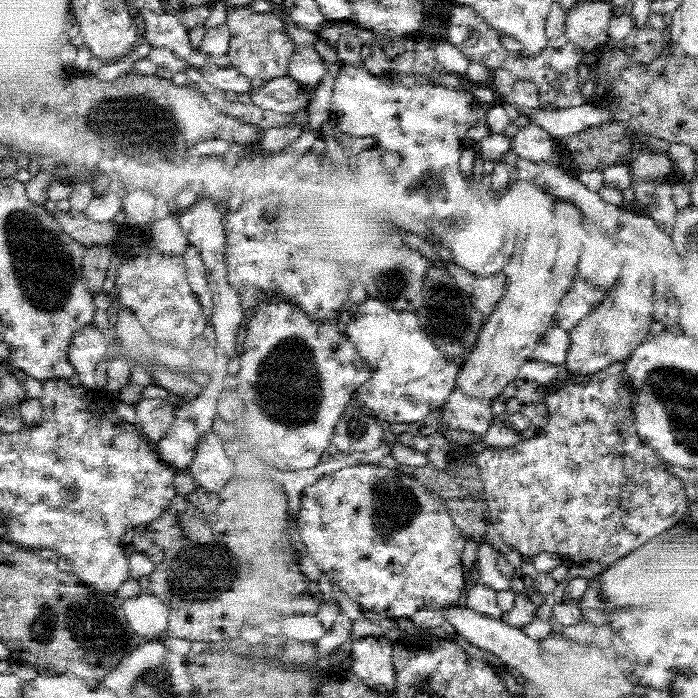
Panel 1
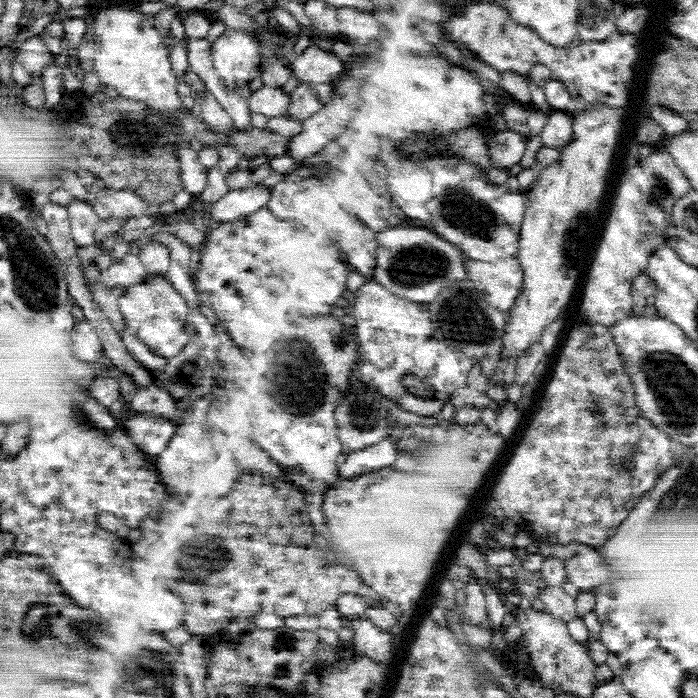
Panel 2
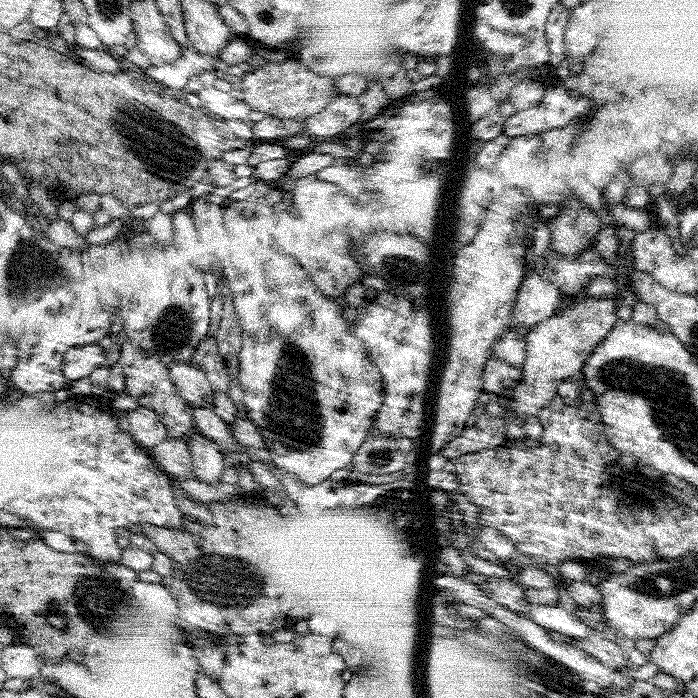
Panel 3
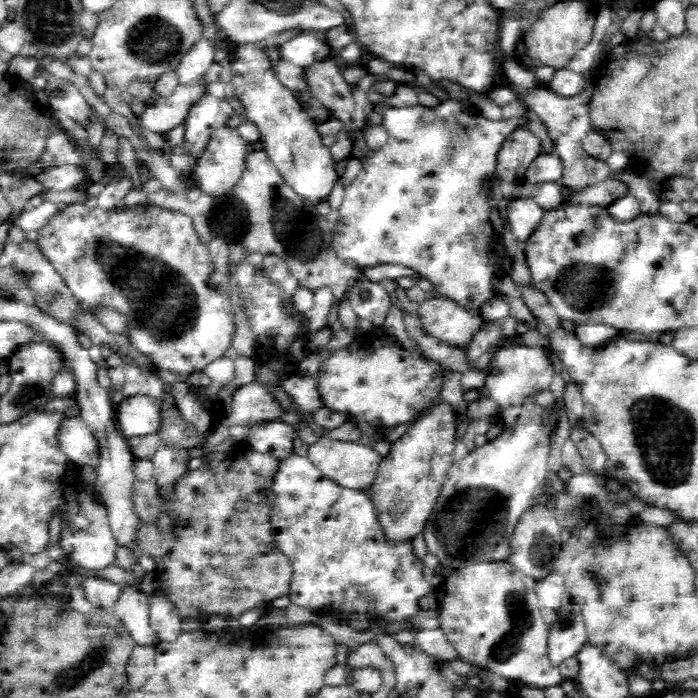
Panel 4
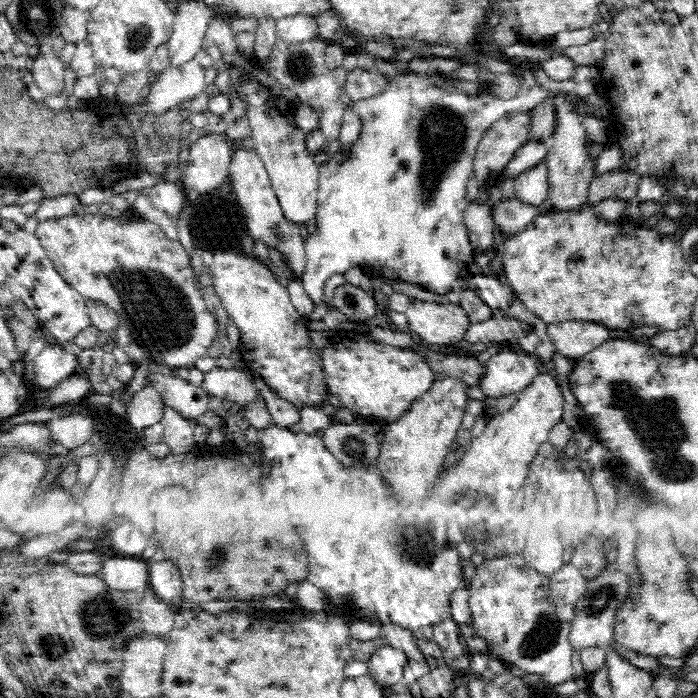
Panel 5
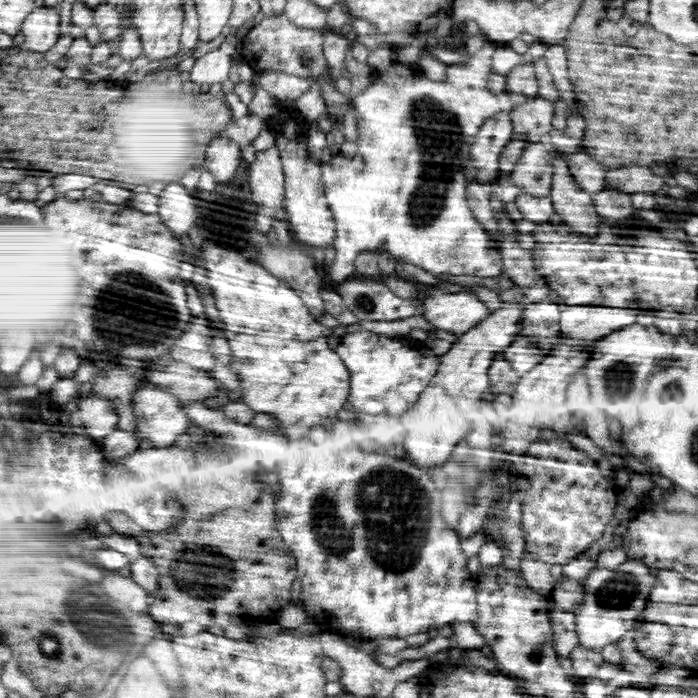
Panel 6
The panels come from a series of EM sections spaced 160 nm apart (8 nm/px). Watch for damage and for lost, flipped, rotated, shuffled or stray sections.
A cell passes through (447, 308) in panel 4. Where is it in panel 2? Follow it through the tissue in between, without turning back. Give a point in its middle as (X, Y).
(502, 281)

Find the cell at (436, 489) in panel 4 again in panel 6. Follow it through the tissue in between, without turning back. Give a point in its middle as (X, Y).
(462, 378)

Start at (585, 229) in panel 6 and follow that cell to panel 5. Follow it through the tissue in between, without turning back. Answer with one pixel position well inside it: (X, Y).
(570, 173)

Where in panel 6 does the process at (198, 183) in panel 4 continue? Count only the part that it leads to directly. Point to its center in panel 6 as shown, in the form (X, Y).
(223, 158)

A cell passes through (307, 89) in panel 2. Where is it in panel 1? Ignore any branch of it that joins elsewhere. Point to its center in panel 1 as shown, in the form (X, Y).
(284, 95)

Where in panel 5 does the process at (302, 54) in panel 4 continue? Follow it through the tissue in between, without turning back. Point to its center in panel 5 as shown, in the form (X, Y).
(295, 29)

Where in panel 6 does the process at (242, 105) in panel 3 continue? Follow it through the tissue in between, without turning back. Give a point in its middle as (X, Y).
(215, 67)

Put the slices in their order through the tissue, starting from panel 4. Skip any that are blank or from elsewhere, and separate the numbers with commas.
4, 5, 6, 3, 1, 2

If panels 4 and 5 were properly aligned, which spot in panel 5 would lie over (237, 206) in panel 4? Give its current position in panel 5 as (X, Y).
(225, 211)

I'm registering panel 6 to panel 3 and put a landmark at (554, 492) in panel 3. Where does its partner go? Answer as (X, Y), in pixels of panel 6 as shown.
(561, 480)

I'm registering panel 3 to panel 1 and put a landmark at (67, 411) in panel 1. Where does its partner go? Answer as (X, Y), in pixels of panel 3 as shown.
(58, 409)

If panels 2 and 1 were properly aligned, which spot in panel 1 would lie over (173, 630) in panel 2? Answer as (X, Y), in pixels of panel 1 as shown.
(170, 639)

